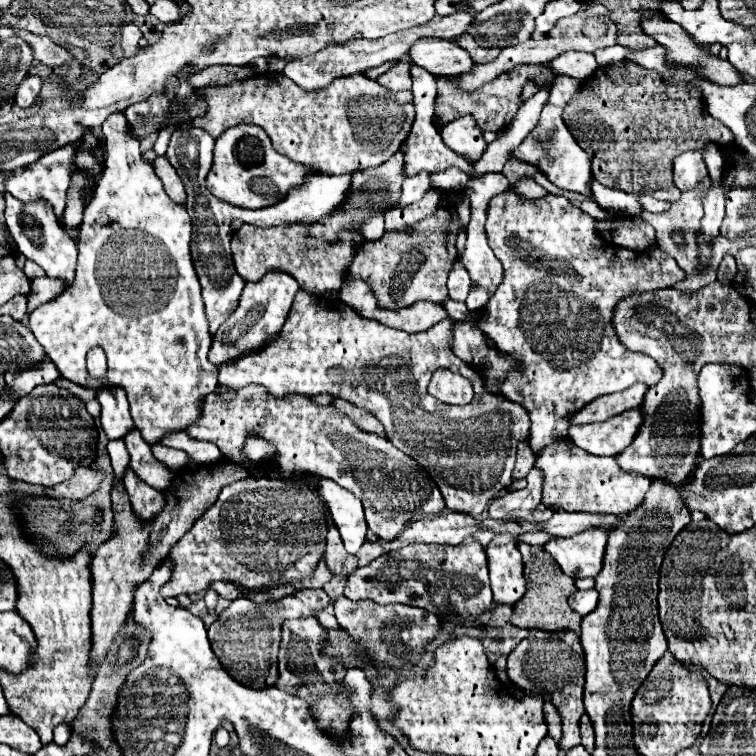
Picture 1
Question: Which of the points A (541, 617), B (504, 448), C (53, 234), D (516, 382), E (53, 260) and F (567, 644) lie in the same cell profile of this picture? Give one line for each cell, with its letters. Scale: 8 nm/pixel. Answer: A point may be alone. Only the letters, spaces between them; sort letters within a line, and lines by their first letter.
A
B
C E
D
F

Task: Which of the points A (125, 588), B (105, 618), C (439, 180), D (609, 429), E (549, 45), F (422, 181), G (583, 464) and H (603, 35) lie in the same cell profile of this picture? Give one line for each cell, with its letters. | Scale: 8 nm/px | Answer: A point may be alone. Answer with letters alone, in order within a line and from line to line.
A B
C
D
E H
F
G

